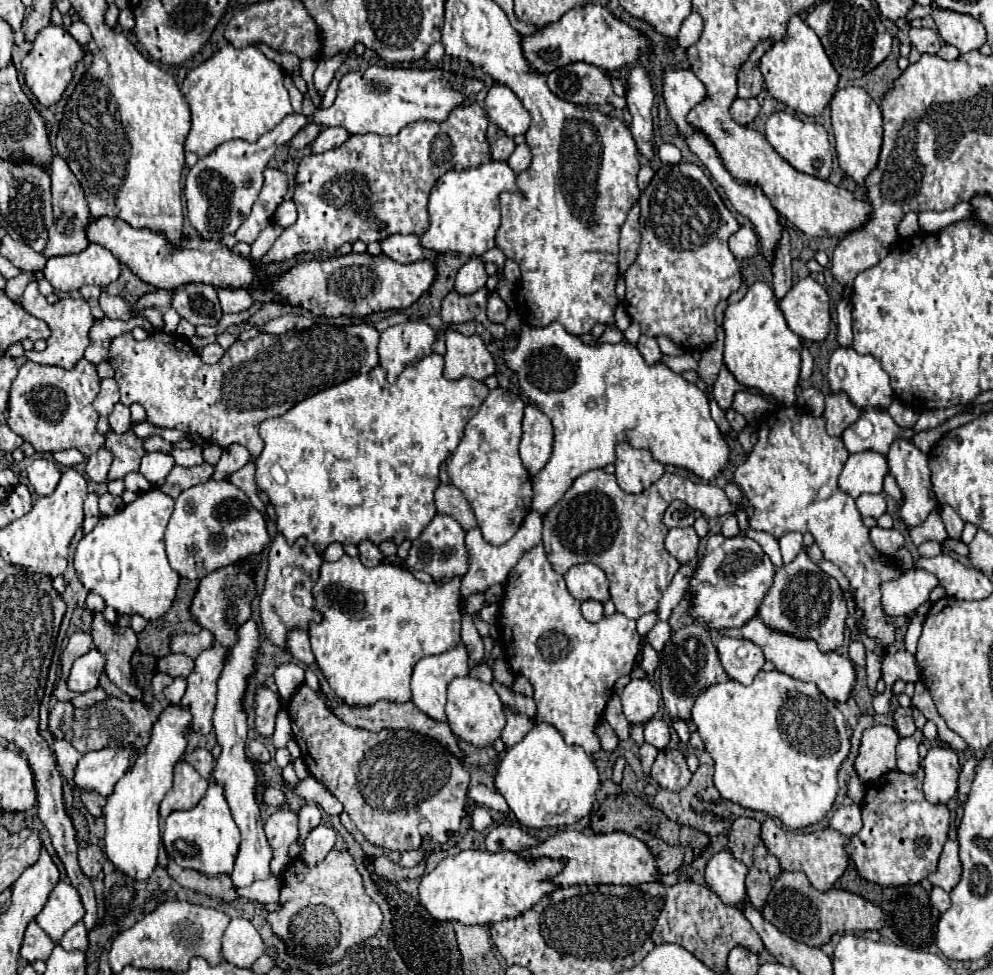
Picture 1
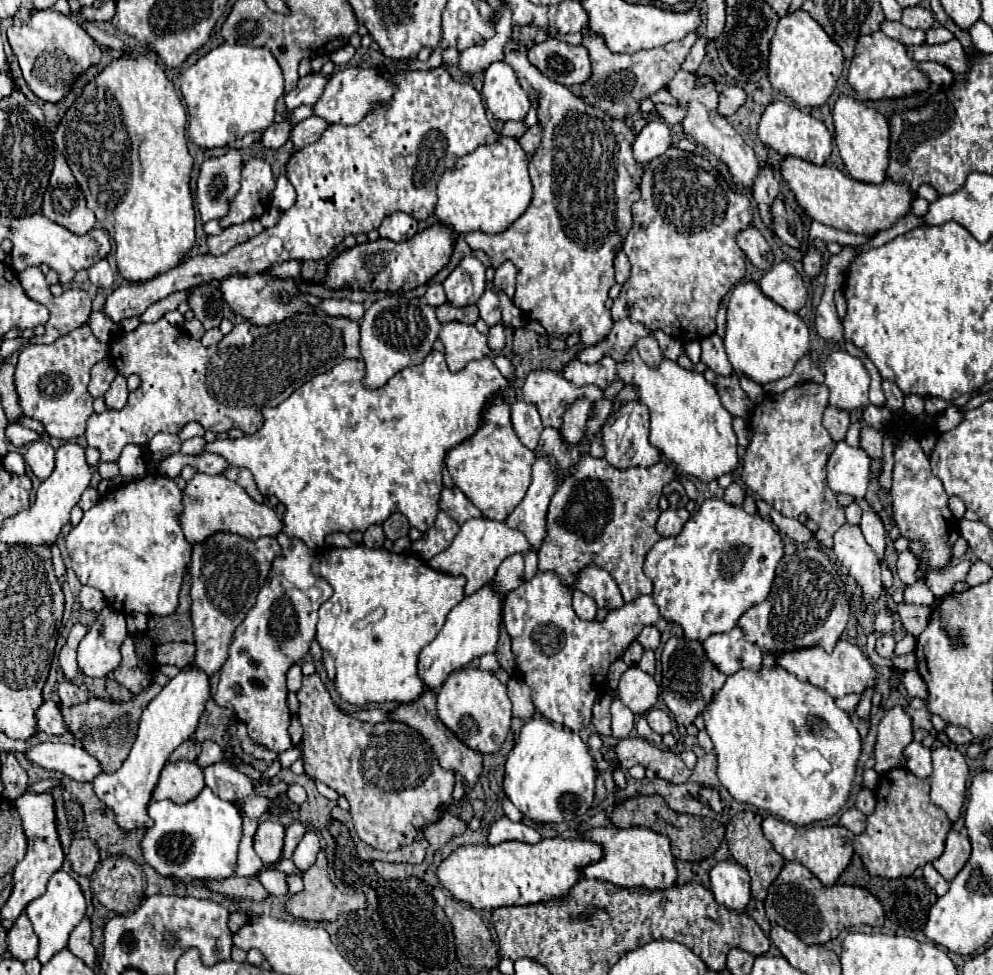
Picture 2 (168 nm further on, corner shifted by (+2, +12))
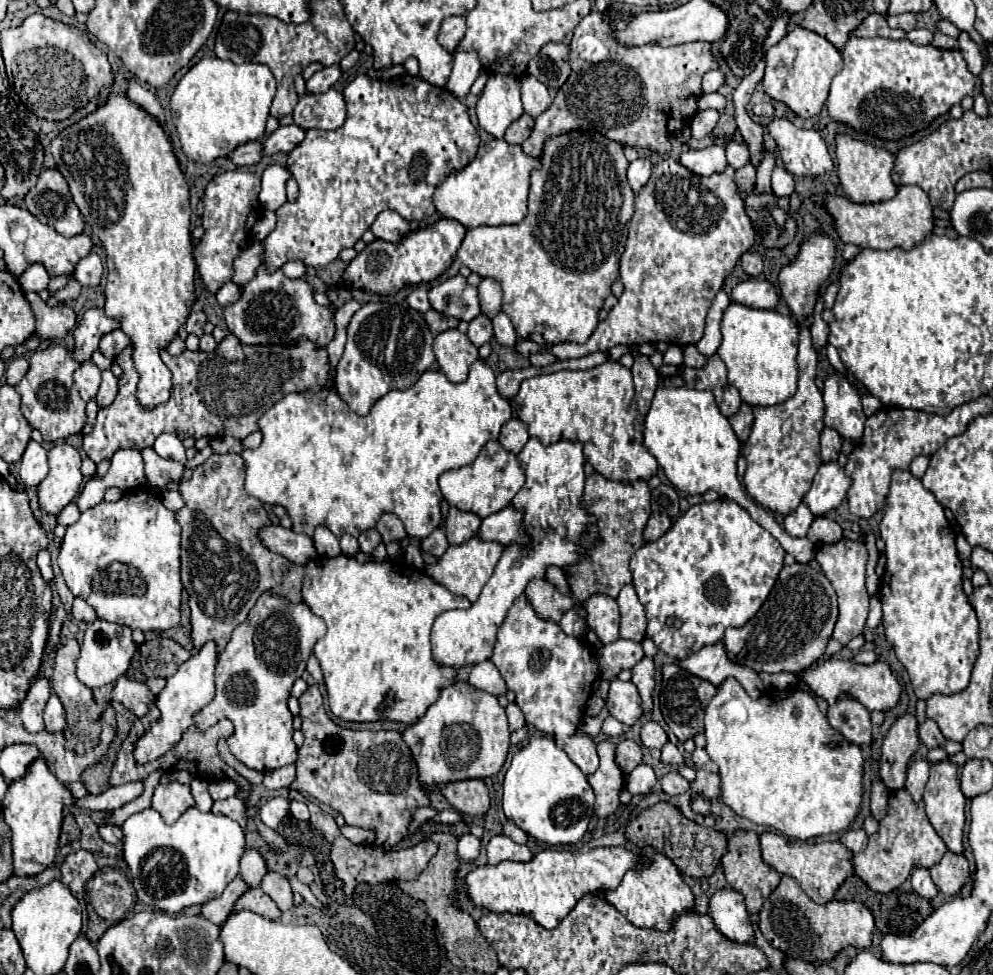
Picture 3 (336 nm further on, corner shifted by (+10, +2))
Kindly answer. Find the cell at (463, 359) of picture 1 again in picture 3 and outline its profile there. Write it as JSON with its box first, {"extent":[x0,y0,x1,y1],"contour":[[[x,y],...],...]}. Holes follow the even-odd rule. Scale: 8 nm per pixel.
{"extent":[433,328,477,382],"contour":[[[457,328],[441,332],[433,342],[435,358],[441,372],[451,382],[465,382],[469,366],[477,360],[477,348],[469,342],[467,334],[461,334]]]}

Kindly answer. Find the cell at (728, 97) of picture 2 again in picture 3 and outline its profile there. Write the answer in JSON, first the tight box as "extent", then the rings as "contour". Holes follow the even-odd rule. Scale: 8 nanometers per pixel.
{"extent":[691,110,719,138],"contour":[[[703,110],[699,112],[693,120],[691,120],[691,136],[693,138],[703,138],[707,136],[715,124],[719,120],[719,112],[717,110]]]}

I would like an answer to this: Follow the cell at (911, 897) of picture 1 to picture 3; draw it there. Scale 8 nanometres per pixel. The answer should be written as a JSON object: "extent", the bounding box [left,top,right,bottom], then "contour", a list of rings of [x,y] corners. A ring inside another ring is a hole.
{"extent":[835,876,933,934],"contour":[[[859,876],[847,878],[841,884],[841,888],[837,890],[835,898],[865,904],[873,912],[875,926],[877,926],[877,930],[881,934],[909,934],[909,932],[913,932],[913,928],[917,928],[917,924],[921,924],[921,920],[925,920],[925,916],[929,916],[933,912],[931,904],[925,898],[921,898],[919,894],[915,894],[915,892],[907,894],[907,892],[895,890],[895,892],[889,892],[889,894],[879,894],[879,892],[873,892]]]}

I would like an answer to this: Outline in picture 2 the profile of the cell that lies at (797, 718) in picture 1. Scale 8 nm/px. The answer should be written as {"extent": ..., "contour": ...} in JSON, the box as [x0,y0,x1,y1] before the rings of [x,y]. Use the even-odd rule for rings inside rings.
{"extent":[701,666,861,826],"contour":[[[761,666],[757,672],[739,670],[727,676],[725,686],[713,694],[701,716],[717,752],[719,782],[737,802],[763,808],[797,826],[827,820],[845,804],[861,754],[861,738],[847,712],[837,708],[835,700],[819,686],[799,682],[781,666]],[[815,772],[821,772],[819,780],[811,780]]]}

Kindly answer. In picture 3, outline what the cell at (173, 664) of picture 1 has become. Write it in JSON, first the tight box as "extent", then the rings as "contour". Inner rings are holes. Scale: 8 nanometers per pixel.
{"extent":[139,638,191,678],"contour":[[[153,638],[141,644],[139,654],[141,654],[141,670],[147,678],[155,676],[169,678],[191,656],[191,652],[187,652],[183,646],[167,638]]]}

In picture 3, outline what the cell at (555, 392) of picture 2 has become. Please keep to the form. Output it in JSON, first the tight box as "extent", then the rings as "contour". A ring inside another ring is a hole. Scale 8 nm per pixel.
{"extent":[515,360,659,484],"contour":[[[609,360],[589,370],[559,370],[553,374],[543,374],[543,376],[523,380],[515,396],[515,410],[517,410],[519,420],[527,424],[529,436],[537,438],[545,446],[557,440],[581,442],[587,462],[591,460],[591,466],[607,480],[629,484],[633,480],[649,480],[653,474],[657,474],[659,464],[655,456],[643,446],[643,420],[645,418],[639,414],[637,404],[635,404],[631,370],[621,366],[619,362]],[[605,426],[611,428],[609,438],[605,436]]]}

